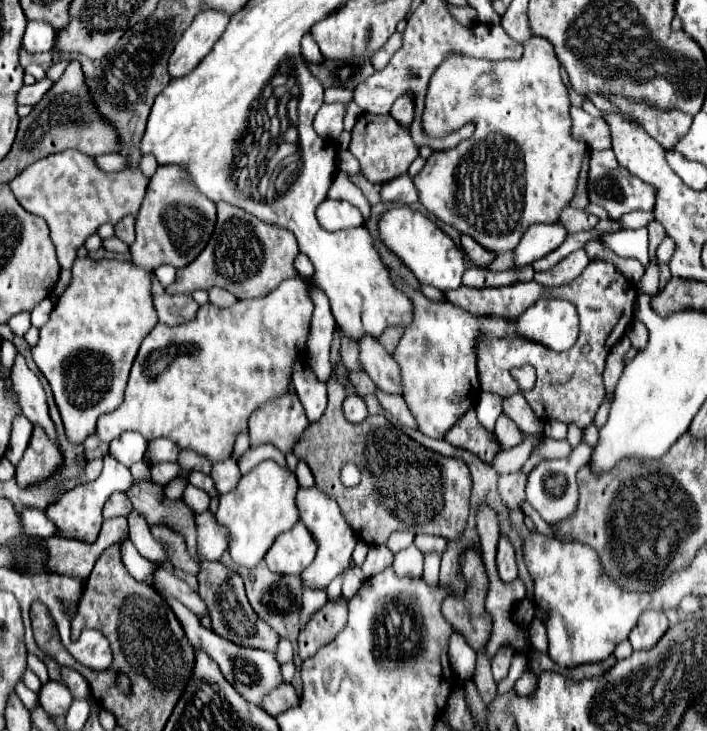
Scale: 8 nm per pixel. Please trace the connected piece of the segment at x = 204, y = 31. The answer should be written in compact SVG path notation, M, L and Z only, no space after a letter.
M203 10L195 16L191 26L181 34L175 50L169 56L167 72L171 80L187 76L213 48L229 22L227 14L215 10Z

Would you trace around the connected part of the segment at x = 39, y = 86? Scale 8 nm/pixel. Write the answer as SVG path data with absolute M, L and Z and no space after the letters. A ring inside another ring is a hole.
M45 78L45 80L35 82L31 86L21 86L21 90L17 92L17 104L29 104L29 106L37 104L43 98L43 94L51 88L51 84L53 82L49 78Z

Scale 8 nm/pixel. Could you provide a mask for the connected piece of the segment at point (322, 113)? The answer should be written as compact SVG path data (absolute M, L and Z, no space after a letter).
M323 104L313 120L315 132L323 140L333 142L343 132L343 114L345 114L345 104Z

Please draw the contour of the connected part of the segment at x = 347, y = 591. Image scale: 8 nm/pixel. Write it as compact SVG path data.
M353 566L353 568L347 572L345 580L343 580L343 594L345 594L347 598L351 598L351 596L363 586L365 580L367 580L367 578L365 578L365 574L361 572L361 568L359 568L359 566Z

